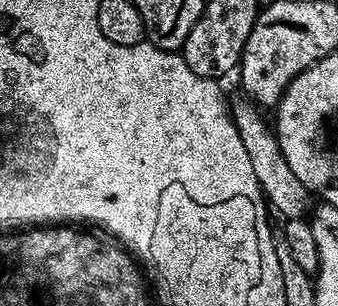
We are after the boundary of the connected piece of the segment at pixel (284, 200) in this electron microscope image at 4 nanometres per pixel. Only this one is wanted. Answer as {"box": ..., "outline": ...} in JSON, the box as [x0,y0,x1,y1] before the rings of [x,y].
{"box":[230,99,313,219],"outline":[[[249,99],[232,100],[230,113],[232,122],[238,128],[238,134],[245,145],[246,154],[253,165],[254,174],[258,178],[260,190],[263,191],[265,201],[280,214],[283,219],[305,217],[313,207],[311,191],[305,188],[294,172],[290,172],[290,166],[281,154],[281,148],[277,143],[273,129],[266,126],[261,114],[263,114]]]}

